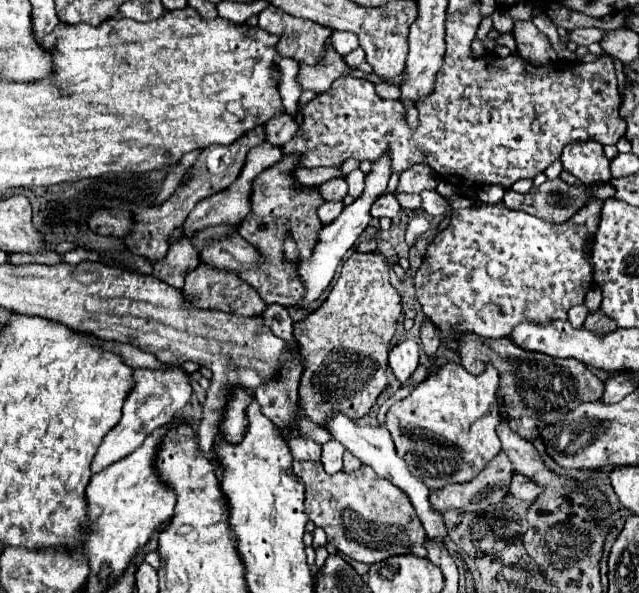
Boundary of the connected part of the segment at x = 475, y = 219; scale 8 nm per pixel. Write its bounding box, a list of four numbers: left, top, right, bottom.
[414,198,602,338]

